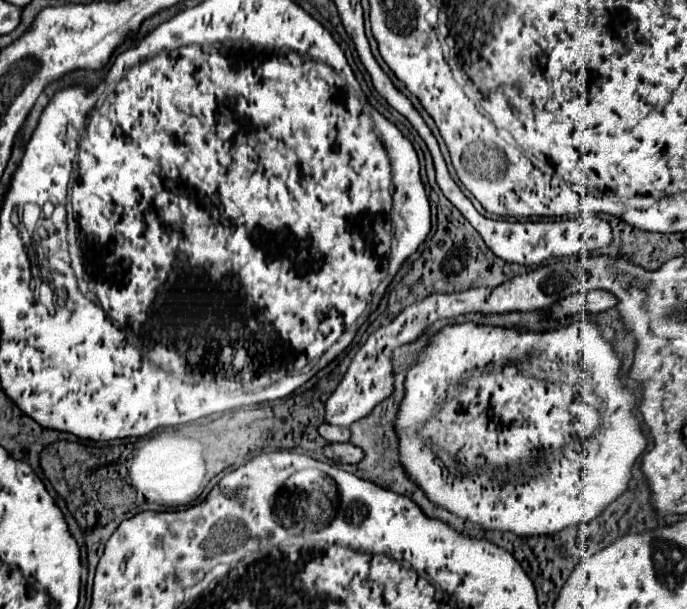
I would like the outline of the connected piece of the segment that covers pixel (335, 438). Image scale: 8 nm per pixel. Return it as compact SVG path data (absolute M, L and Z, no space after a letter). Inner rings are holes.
M328 422L318 426L318 434L326 440L326 442L348 442L350 440L350 430L348 428L340 428L340 426L332 426Z

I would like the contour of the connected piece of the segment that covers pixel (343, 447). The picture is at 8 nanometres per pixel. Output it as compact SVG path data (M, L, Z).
M326 444L324 456L334 460L336 464L356 464L362 458L360 448L352 444Z

